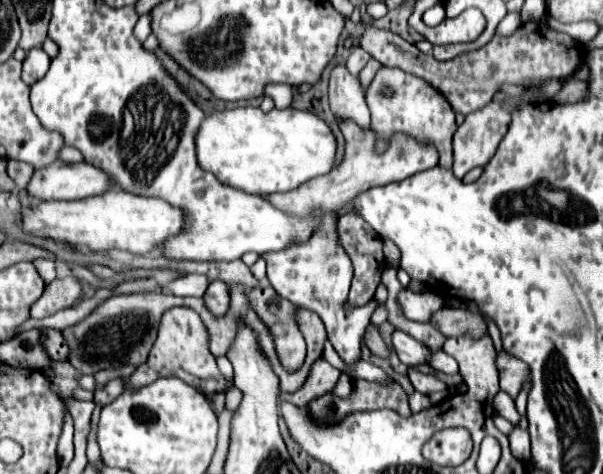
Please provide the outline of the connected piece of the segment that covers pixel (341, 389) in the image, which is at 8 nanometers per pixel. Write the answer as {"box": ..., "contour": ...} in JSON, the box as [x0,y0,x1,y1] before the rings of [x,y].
{"box":[332,373,352,399],"contour":[[[342,373],[340,379],[338,379],[338,383],[336,383],[336,387],[332,389],[332,393],[338,395],[340,399],[346,399],[346,397],[352,393],[352,379]]]}

